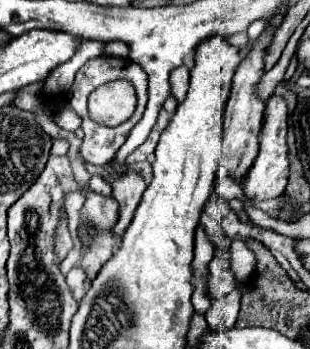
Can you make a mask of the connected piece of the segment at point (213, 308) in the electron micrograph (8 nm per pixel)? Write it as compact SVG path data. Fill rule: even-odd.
M238 284L233 292L226 295L226 298L211 301L210 310L206 312L208 328L226 330L226 328L235 326L241 307L241 297L240 284ZM228 302L230 302L230 304L228 304Z

